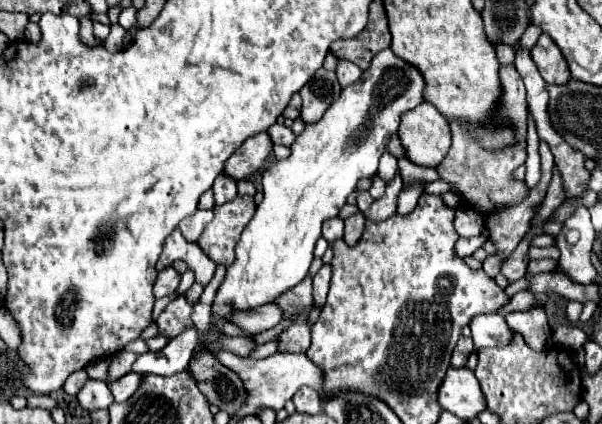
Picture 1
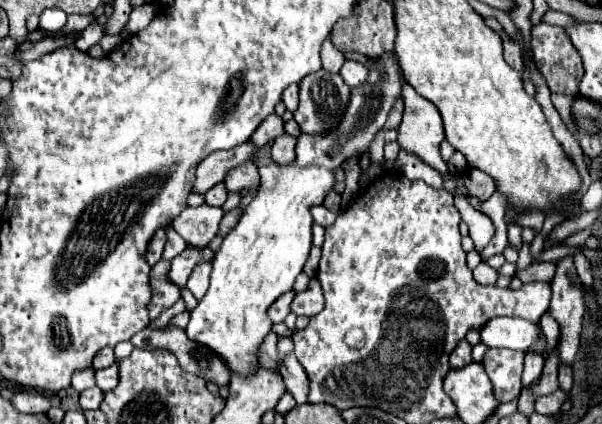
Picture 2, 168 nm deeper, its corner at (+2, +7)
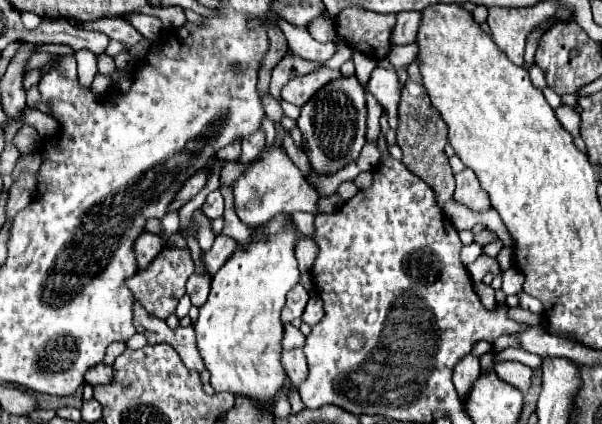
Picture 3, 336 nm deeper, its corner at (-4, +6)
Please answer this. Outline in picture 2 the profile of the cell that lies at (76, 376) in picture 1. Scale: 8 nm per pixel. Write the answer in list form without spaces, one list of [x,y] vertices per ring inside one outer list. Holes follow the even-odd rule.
[[[86,368],[86,370],[76,372],[76,374],[72,376],[72,388],[74,388],[74,390],[82,392],[82,390],[92,388],[92,386],[94,386],[94,370],[92,370],[92,368]]]

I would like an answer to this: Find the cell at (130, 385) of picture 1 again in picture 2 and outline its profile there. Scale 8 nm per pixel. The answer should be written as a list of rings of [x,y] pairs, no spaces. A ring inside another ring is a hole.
[[[112,364],[104,370],[96,370],[96,386],[100,390],[114,390],[118,384],[118,364]]]

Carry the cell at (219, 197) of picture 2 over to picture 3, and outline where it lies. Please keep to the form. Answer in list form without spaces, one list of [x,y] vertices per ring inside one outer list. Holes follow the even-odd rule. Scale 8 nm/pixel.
[[[212,191],[202,207],[202,211],[206,211],[206,215],[210,215],[210,219],[218,219],[224,213],[224,197],[220,191]]]

